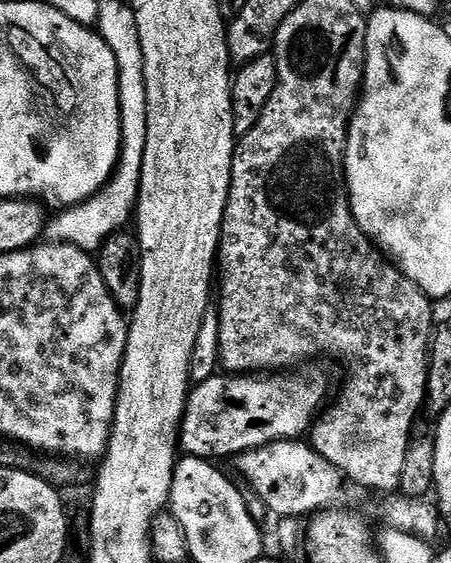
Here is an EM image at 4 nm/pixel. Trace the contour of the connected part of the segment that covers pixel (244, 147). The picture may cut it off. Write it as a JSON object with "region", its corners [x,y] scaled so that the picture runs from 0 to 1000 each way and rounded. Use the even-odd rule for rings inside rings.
{"region":[[[796,50],[787,60],[792,64],[783,67],[783,78],[774,82],[774,92],[765,96],[752,121],[752,181],[721,181],[725,195],[716,195],[707,210],[712,217],[721,213],[721,231],[716,224],[707,227],[698,220],[685,231],[681,224],[659,227],[659,217],[654,217],[650,238],[632,242],[632,220],[623,227],[623,213],[614,217],[614,202],[601,202],[601,183],[594,183],[588,187],[588,195],[579,195],[579,210],[570,224],[561,224],[552,238],[528,243],[512,290],[512,336],[503,346],[481,456],[481,526],[488,526],[481,536],[488,565],[486,645],[512,664],[601,664],[612,657],[645,657],[656,650],[705,641],[698,639],[705,632],[736,632],[738,638],[769,647],[769,677],[761,682],[761,698],[745,707],[743,719],[738,719],[738,710],[732,723],[714,734],[705,751],[692,758],[685,769],[687,787],[738,829],[749,831],[780,861],[783,858],[798,860],[800,865],[825,867],[831,874],[867,877],[885,867],[889,849],[898,844],[900,831],[894,829],[902,824],[911,758],[920,753],[920,737],[927,735],[929,725],[933,732],[947,709],[947,648],[960,602],[960,574],[956,575],[960,540],[905,490],[896,490],[882,474],[825,428],[814,425],[807,412],[796,407],[796,398],[778,371],[778,357],[765,332],[761,282],[769,265],[769,231],[778,226],[778,208],[787,202],[792,179],[800,171],[814,112],[814,64],[800,64]]]}

